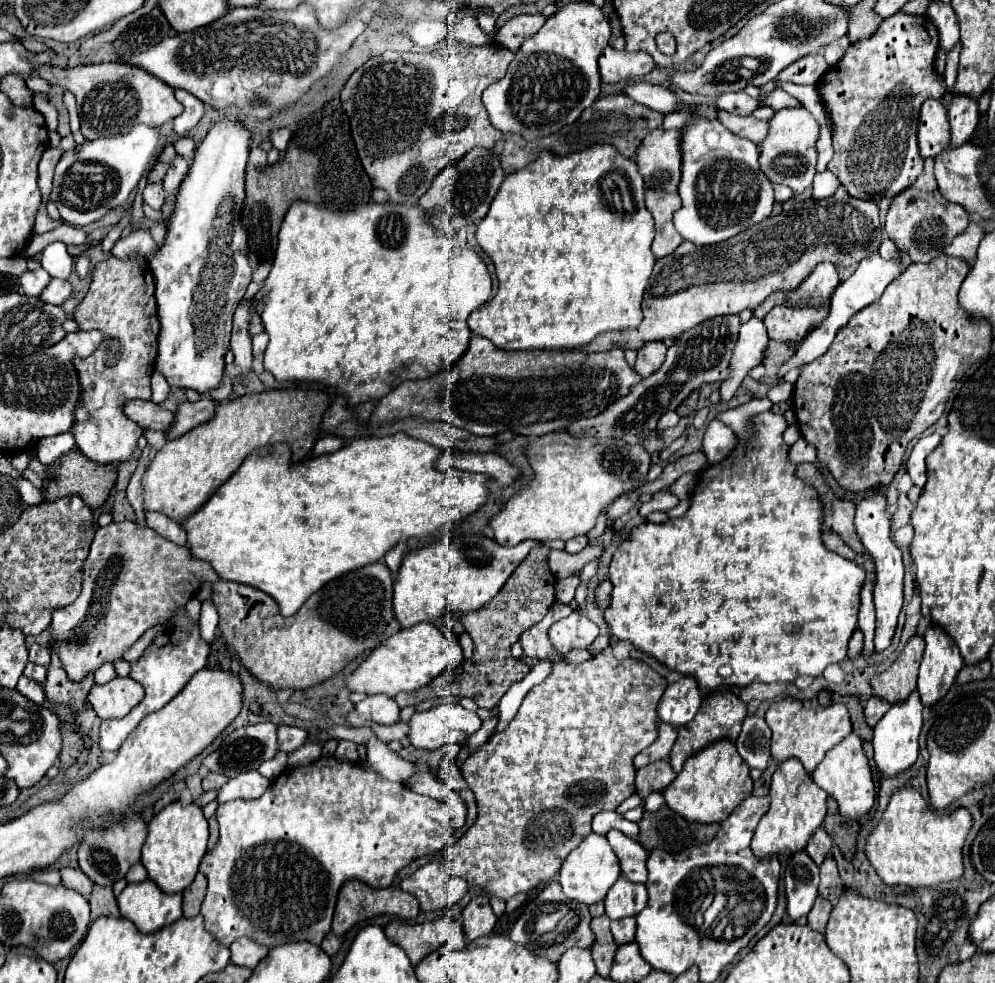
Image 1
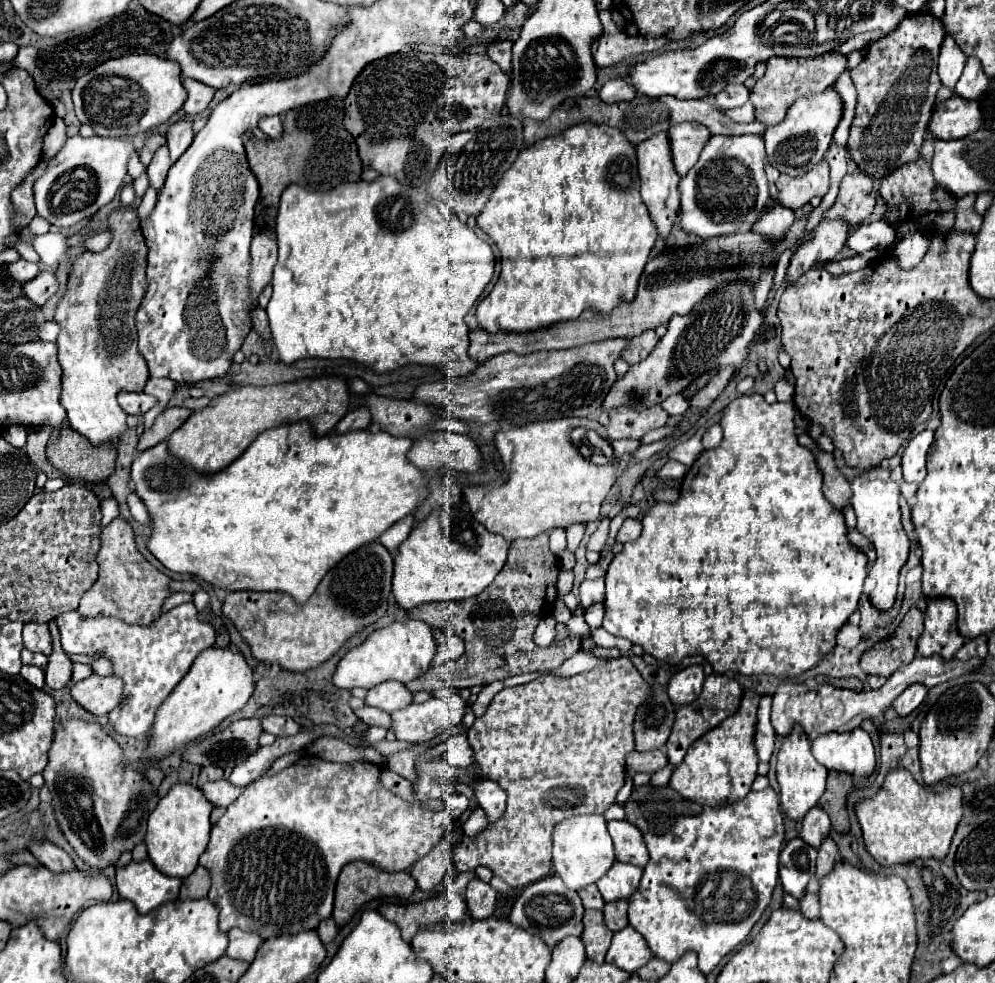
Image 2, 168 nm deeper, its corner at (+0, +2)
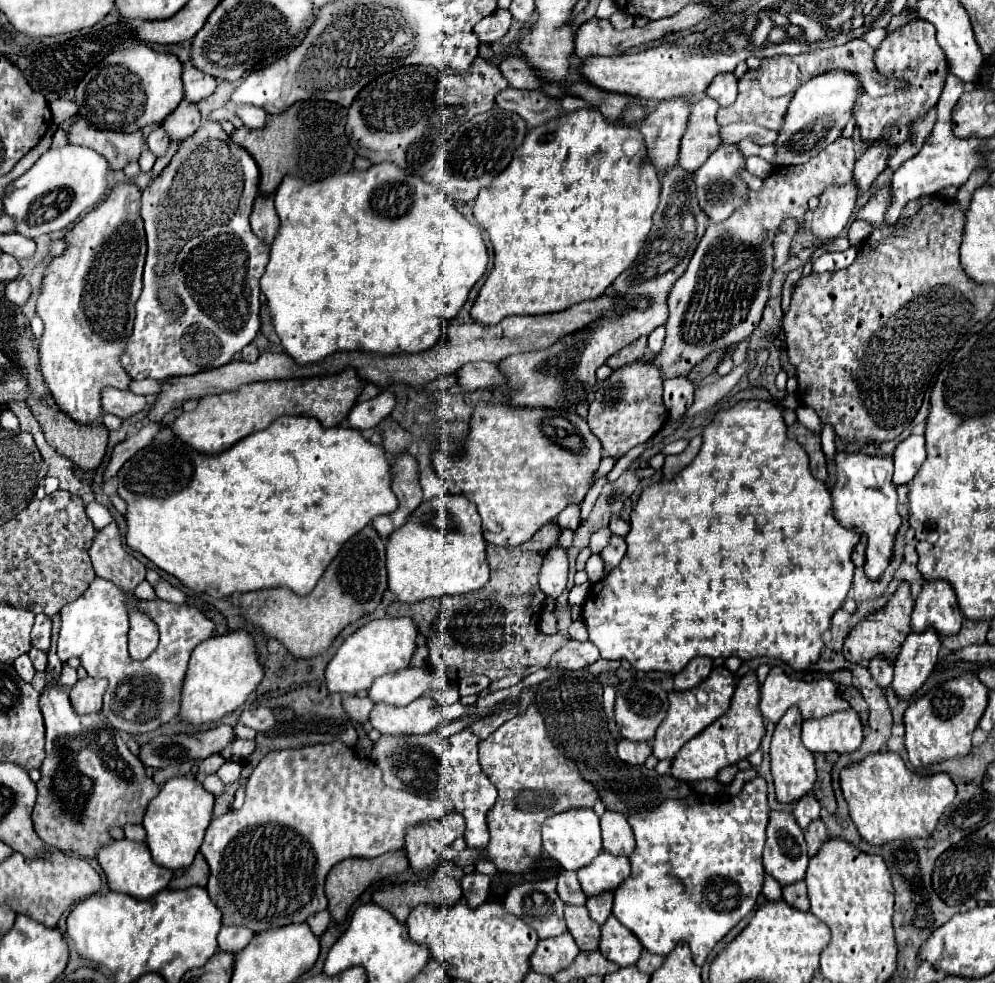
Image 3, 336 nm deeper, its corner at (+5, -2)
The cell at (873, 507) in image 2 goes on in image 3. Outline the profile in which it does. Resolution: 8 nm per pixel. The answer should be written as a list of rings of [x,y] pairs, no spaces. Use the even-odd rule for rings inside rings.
[[[836,451],[836,481],[830,489],[834,517],[846,527],[856,527],[868,537],[866,545],[866,575],[874,581],[886,569],[894,537],[900,527],[900,513],[896,509],[896,485],[892,483],[892,461],[886,457],[872,457],[864,453],[842,453]]]

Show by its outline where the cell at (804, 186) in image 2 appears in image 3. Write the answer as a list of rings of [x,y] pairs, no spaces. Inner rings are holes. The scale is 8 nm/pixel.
[[[838,137],[834,143],[830,143],[824,151],[820,151],[820,155],[812,157],[808,163],[802,163],[796,167],[778,167],[776,171],[772,171],[772,175],[764,179],[762,189],[748,191],[746,205],[734,209],[734,213],[726,221],[710,223],[706,227],[706,233],[692,255],[688,271],[674,283],[668,297],[670,317],[666,323],[666,341],[664,341],[664,349],[656,355],[656,363],[660,363],[660,369],[664,371],[664,379],[668,375],[688,375],[688,371],[708,353],[720,347],[736,345],[738,341],[752,335],[752,331],[758,327],[762,319],[764,305],[770,299],[770,281],[774,277],[772,237],[778,235],[780,225],[786,219],[794,219],[798,223],[798,233],[802,233],[804,213],[808,211],[808,199],[818,197],[820,191],[824,191],[824,187],[832,183],[848,183],[852,179],[854,163],[856,163],[854,141],[850,137]]]

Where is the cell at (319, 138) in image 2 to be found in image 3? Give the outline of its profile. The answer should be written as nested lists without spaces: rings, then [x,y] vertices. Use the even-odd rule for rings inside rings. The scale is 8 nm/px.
[[[298,101],[280,115],[268,115],[262,129],[240,127],[232,131],[232,141],[242,145],[248,153],[254,155],[260,167],[260,191],[274,193],[284,175],[292,173],[304,181],[324,179],[330,173],[344,173],[352,169],[356,157],[346,131],[346,109],[330,101]]]

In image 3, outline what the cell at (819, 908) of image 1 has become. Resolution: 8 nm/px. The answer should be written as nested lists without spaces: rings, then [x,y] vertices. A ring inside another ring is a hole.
[[[804,881],[792,883],[792,885],[784,885],[782,887],[782,897],[794,909],[800,909],[800,911],[808,911],[810,909],[808,895],[806,895],[806,883]]]

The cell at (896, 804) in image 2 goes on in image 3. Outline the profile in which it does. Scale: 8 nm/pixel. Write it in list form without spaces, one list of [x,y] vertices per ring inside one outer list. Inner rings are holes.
[[[894,751],[870,753],[860,763],[844,767],[840,771],[840,785],[850,807],[850,817],[870,845],[928,837],[956,795],[956,787],[948,773],[920,775],[908,769]]]

